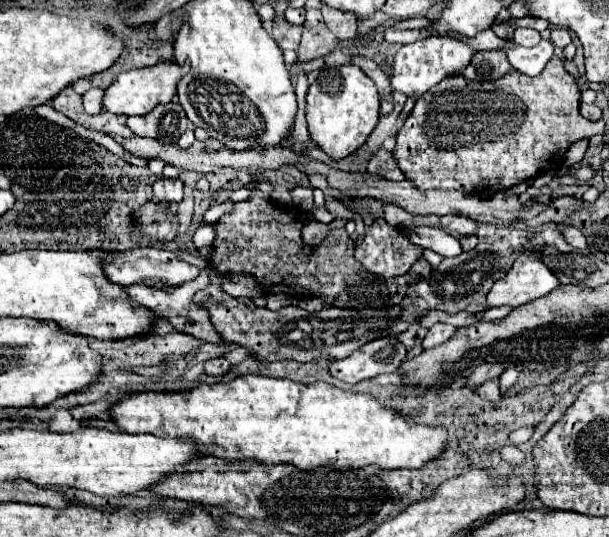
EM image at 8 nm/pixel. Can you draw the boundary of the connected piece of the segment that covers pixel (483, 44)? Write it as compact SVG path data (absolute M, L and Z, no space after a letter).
M487 29L481 33L478 33L475 37L465 37L459 35L458 33L447 33L446 37L453 37L454 39L459 39L464 43L469 43L472 47L479 51L490 51L493 49L499 49L503 47L511 47L513 41L505 41L497 37L491 29Z

